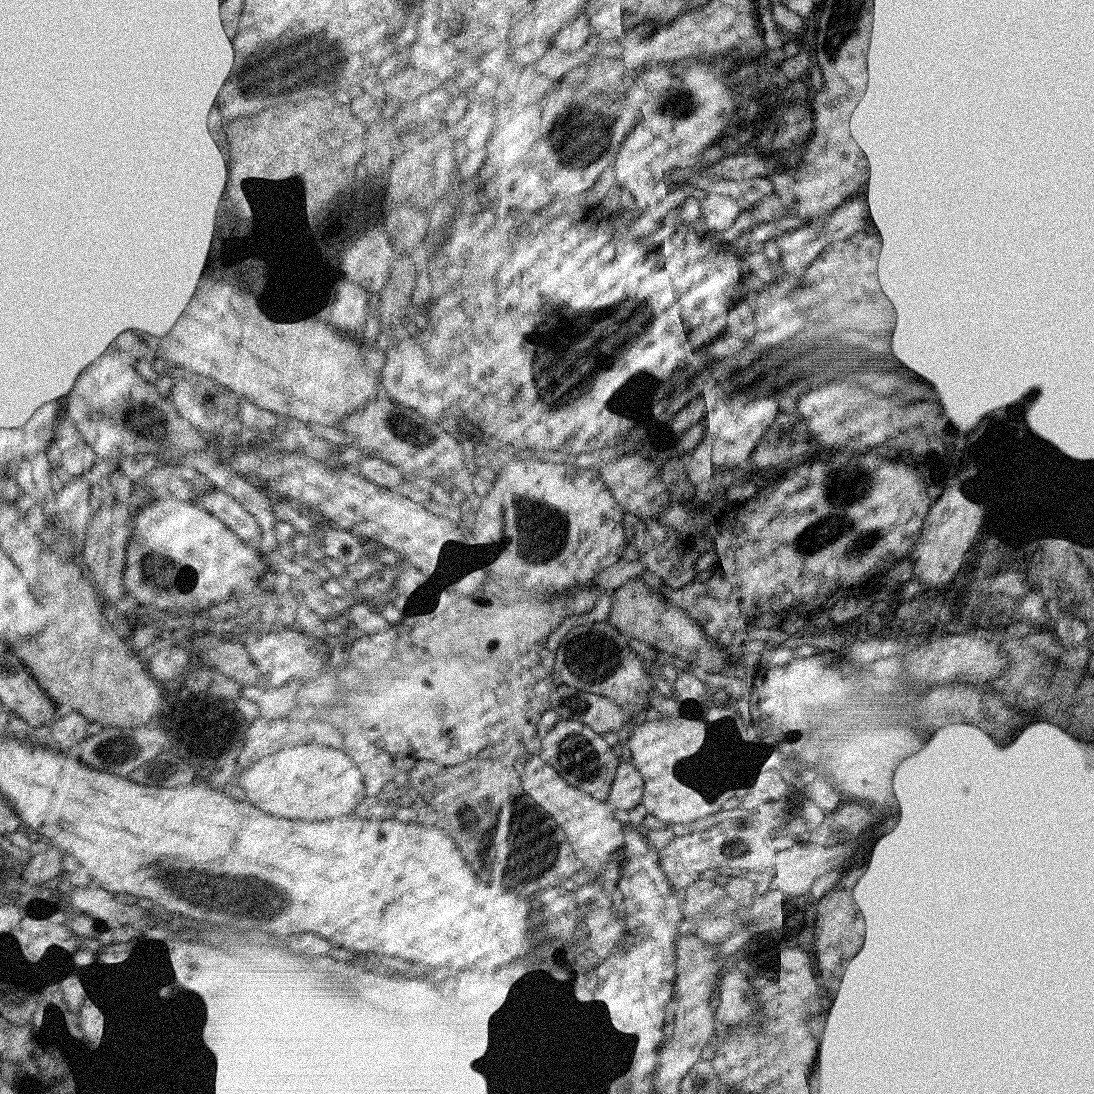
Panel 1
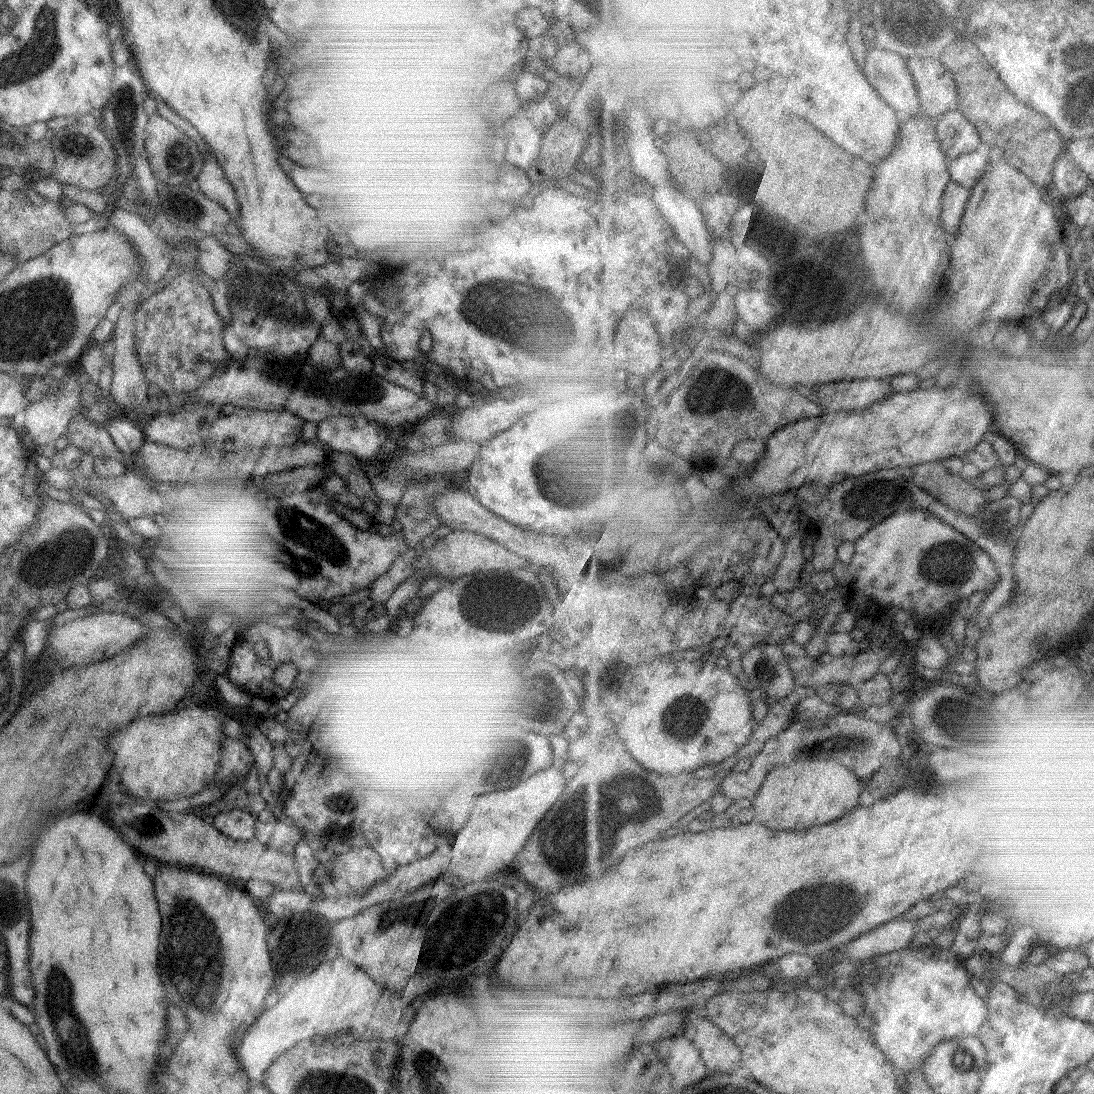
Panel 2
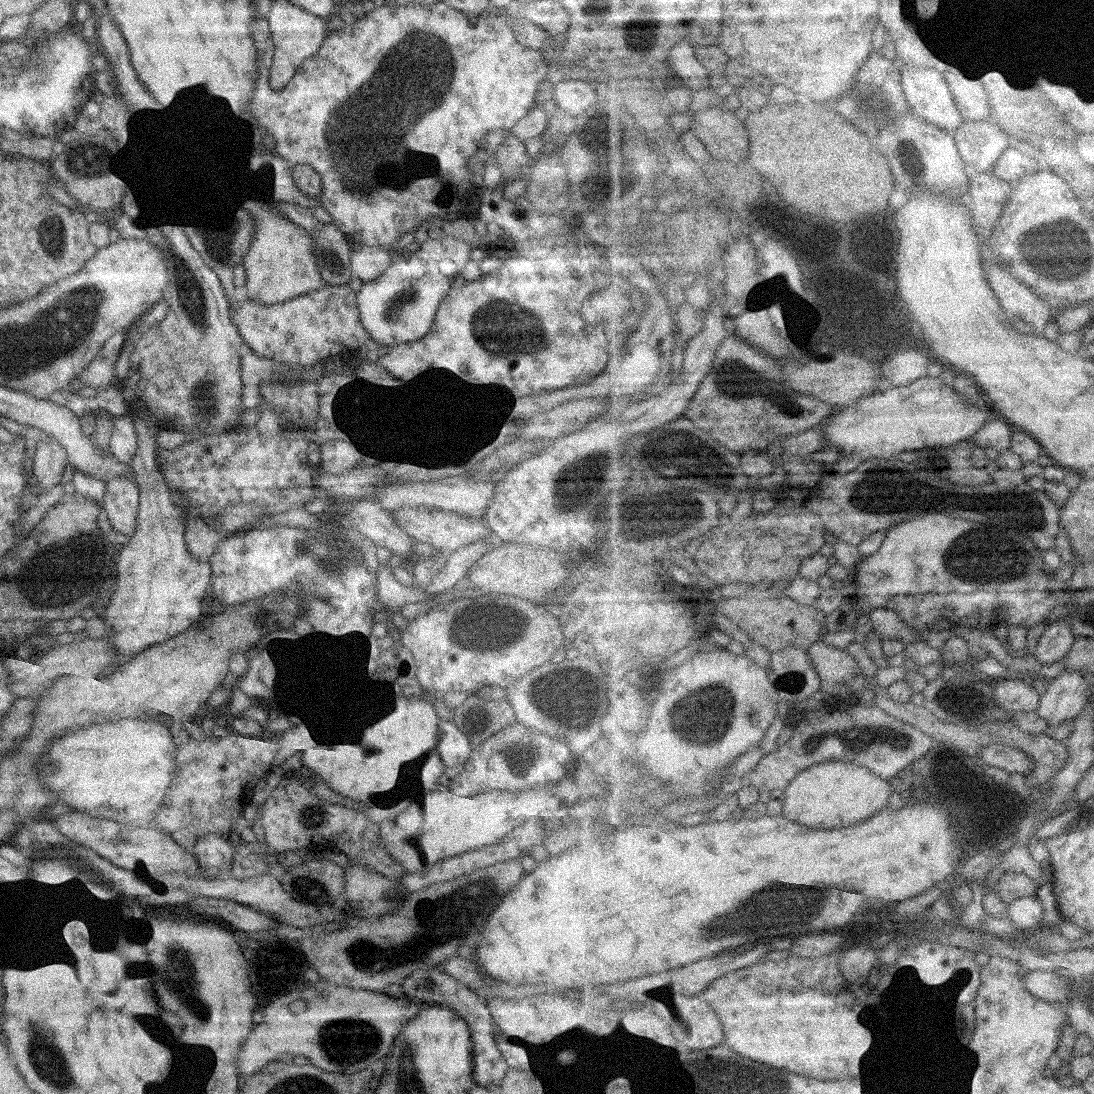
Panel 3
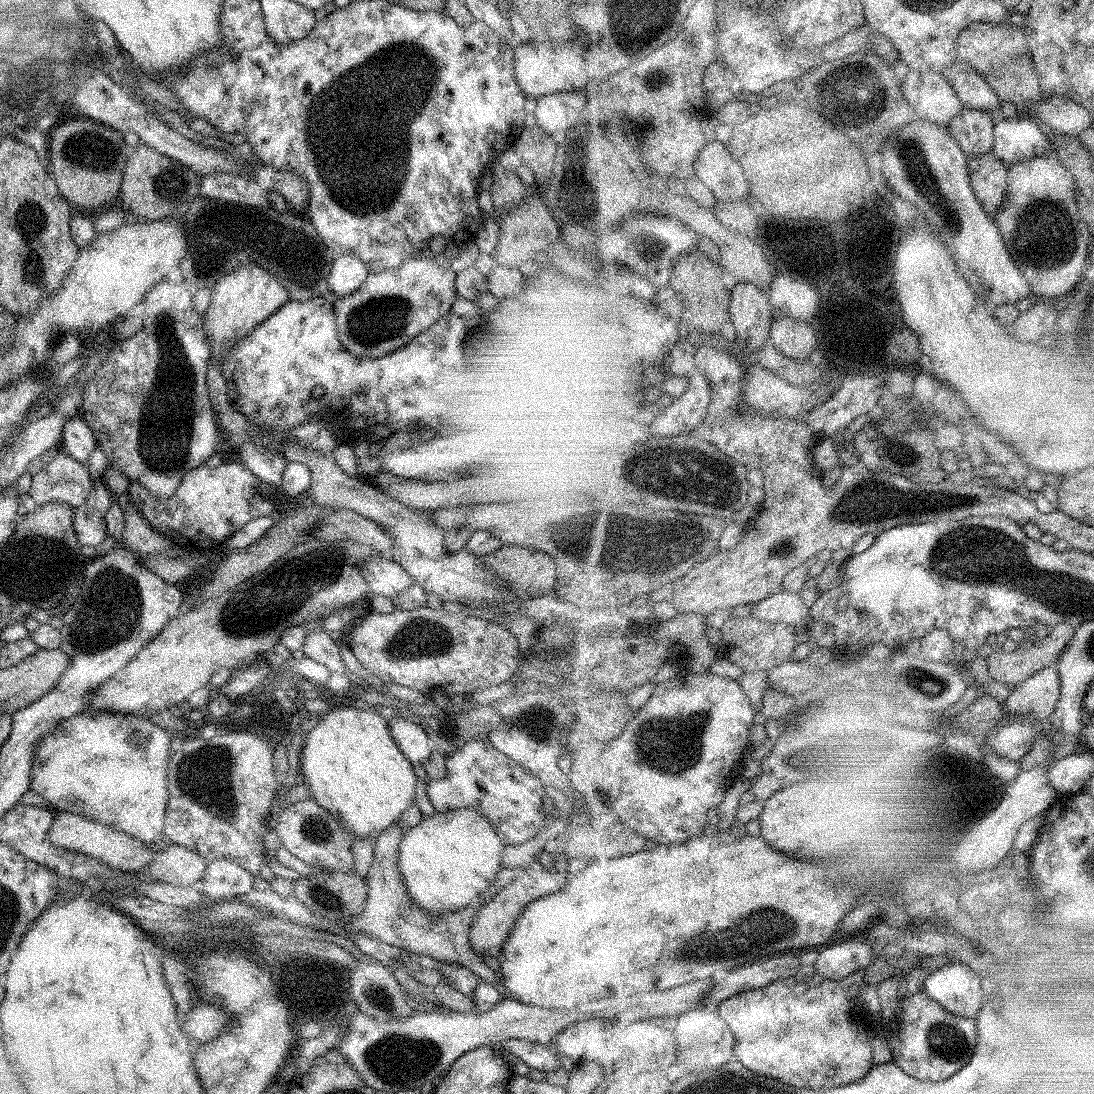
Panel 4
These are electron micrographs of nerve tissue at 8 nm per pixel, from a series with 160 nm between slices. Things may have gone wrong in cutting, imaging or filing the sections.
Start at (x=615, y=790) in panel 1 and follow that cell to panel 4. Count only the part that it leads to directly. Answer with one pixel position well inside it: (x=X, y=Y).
(x=410, y=740)

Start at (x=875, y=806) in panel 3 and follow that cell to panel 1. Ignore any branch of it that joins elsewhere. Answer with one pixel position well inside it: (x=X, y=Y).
(x=308, y=783)

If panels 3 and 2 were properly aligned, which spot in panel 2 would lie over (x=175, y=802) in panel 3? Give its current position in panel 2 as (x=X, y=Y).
(x=197, y=789)

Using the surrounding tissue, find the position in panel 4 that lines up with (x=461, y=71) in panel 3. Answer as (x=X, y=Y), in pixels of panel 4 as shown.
(x=451, y=68)

